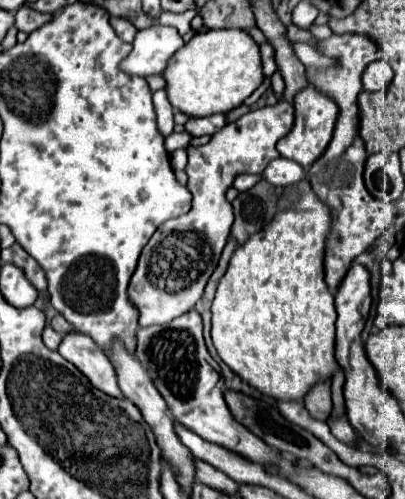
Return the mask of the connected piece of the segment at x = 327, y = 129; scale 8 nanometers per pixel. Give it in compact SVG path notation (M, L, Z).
M308 85L304 91L300 91L296 95L294 109L296 109L294 111L294 127L286 137L282 137L278 141L278 151L282 157L292 159L292 161L300 163L304 169L308 169L324 153L324 149L328 147L328 143L332 139L334 123L338 117L338 105L330 97L322 95L312 85Z

